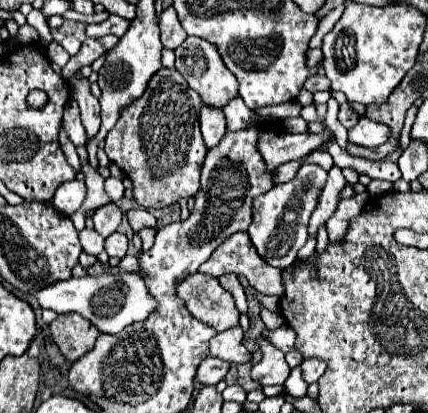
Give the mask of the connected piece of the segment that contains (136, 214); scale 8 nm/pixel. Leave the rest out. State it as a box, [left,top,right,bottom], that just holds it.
[127,210,157,232]

